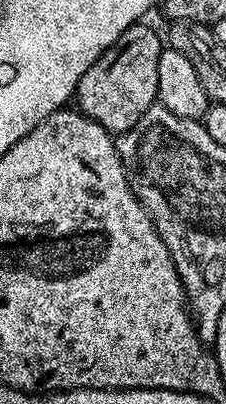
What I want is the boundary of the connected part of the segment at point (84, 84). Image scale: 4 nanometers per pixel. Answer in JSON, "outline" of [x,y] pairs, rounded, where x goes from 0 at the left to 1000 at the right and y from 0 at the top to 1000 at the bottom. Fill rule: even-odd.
{"outline":[[[637,54],[597,57],[500,104],[367,181],[341,213],[336,262],[358,282],[420,297],[460,324],[540,329],[580,319],[664,262],[695,255],[704,141],[721,97]]]}

